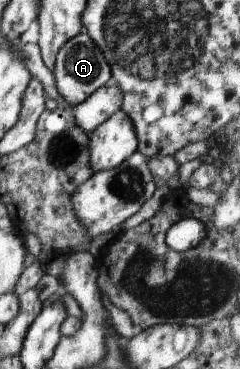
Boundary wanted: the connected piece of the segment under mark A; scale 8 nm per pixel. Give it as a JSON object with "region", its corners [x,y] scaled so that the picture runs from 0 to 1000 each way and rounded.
{"region":[[[350,84],[292,103],[246,133],[221,201],[233,238],[283,287],[346,279],[417,236],[467,222],[463,187],[442,154],[425,149],[425,136],[400,127],[400,114],[383,111]]]}

